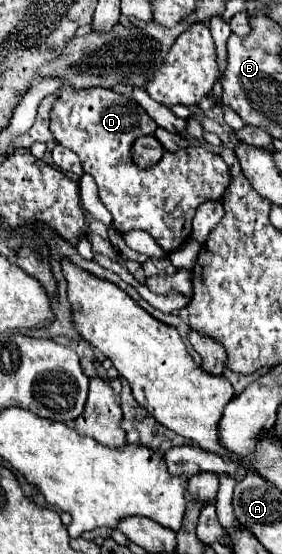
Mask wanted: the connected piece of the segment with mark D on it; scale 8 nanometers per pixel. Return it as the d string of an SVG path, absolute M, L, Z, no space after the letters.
M93 87L85 91L59 91L59 97L51 111L51 133L55 141L75 151L81 159L83 171L93 175L99 187L99 197L107 211L113 215L113 227L119 233L133 229L147 231L165 251L175 251L191 237L191 221L197 207L205 201L221 201L225 197L225 191L231 183L231 173L221 155L217 155L215 151L207 151L203 147L185 147L179 153L165 153L161 163L149 169L137 169L131 161L133 141L137 137L153 133L155 129L157 125L153 125L153 121L141 105L105 87Z

